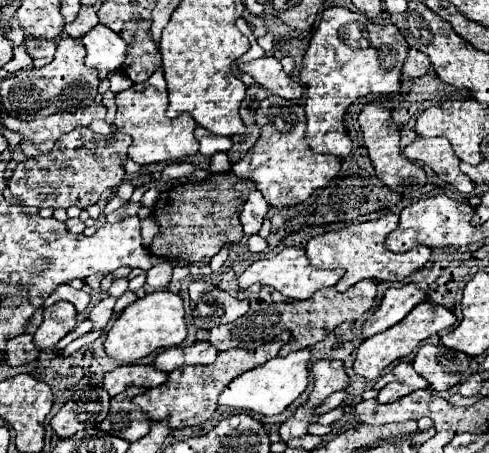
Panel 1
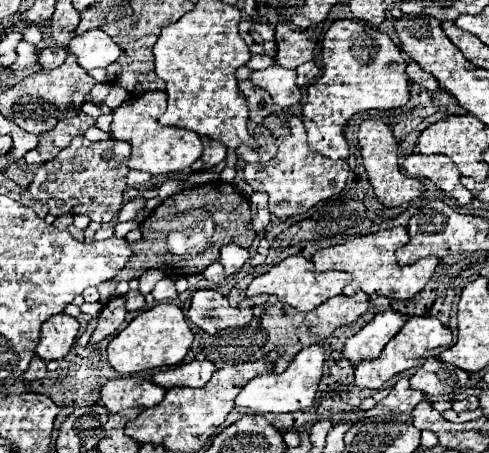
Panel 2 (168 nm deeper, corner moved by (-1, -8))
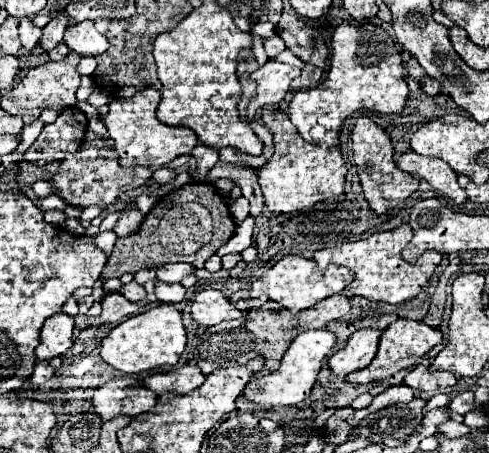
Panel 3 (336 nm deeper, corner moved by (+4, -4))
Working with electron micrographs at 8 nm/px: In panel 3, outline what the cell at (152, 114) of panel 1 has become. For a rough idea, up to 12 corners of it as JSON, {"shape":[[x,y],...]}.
{"shape":[[159,90],[115,98],[103,122],[123,166],[161,168],[197,146],[155,118]]}

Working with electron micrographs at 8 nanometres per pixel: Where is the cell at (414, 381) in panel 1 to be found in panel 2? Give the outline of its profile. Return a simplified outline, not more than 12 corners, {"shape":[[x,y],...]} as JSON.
{"shape":[[408,378],[390,390],[382,402],[364,412],[366,418],[384,412],[412,412],[424,394],[408,386]]}

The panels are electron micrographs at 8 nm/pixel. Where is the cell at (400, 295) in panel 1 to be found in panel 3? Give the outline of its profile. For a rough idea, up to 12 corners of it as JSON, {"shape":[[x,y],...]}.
{"shape":[[381,330],[353,332],[329,358],[331,370],[347,376],[369,366]]}

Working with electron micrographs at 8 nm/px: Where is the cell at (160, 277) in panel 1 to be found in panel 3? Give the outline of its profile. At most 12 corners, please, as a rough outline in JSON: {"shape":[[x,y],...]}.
{"shape":[[155,282],[155,296],[167,304],[185,300],[181,284]]}

